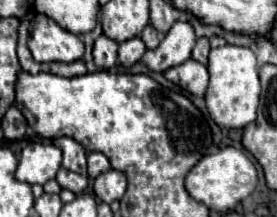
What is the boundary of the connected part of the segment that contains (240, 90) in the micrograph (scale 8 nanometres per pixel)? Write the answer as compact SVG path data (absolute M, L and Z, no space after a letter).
M224 45L210 51L208 61L210 85L206 91L206 109L218 127L242 129L248 123L256 121L258 97L260 97L260 79L256 69L256 57L246 47Z

